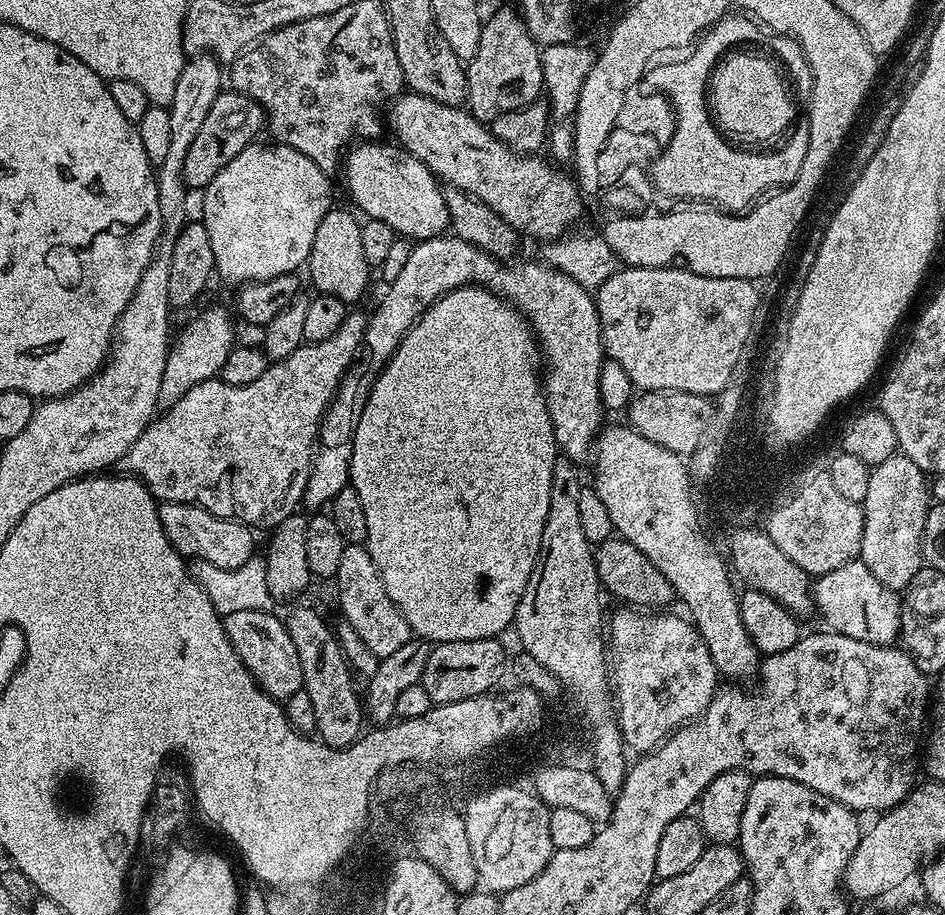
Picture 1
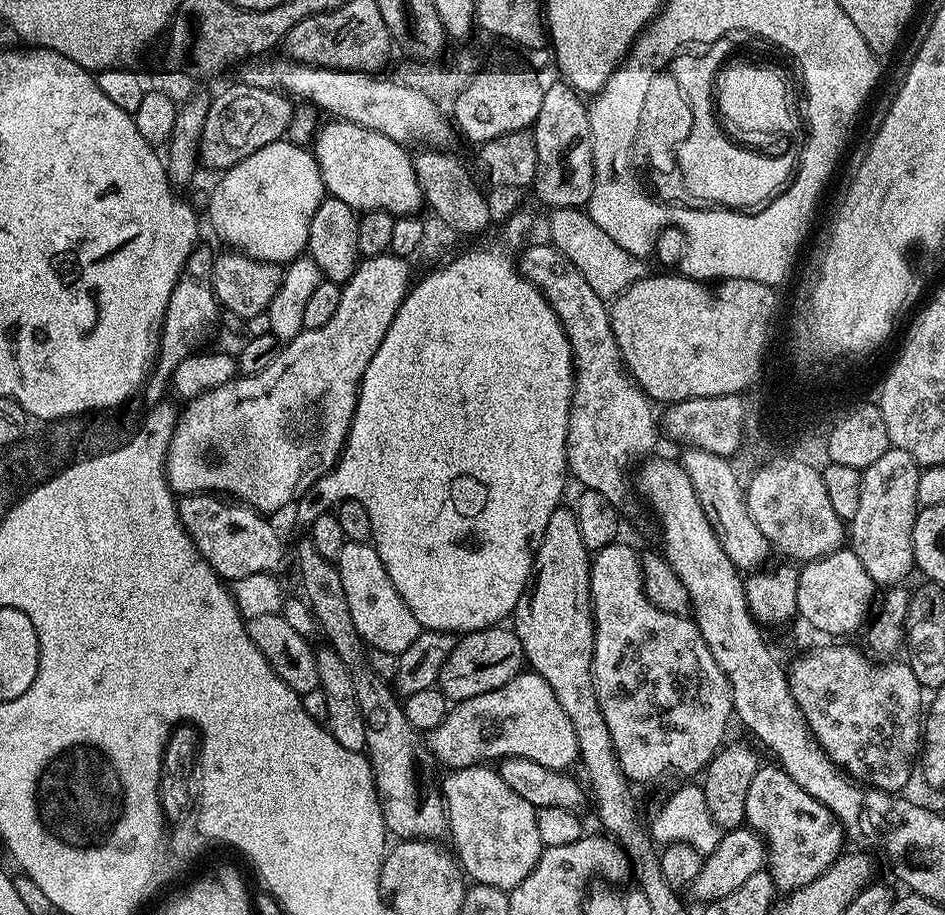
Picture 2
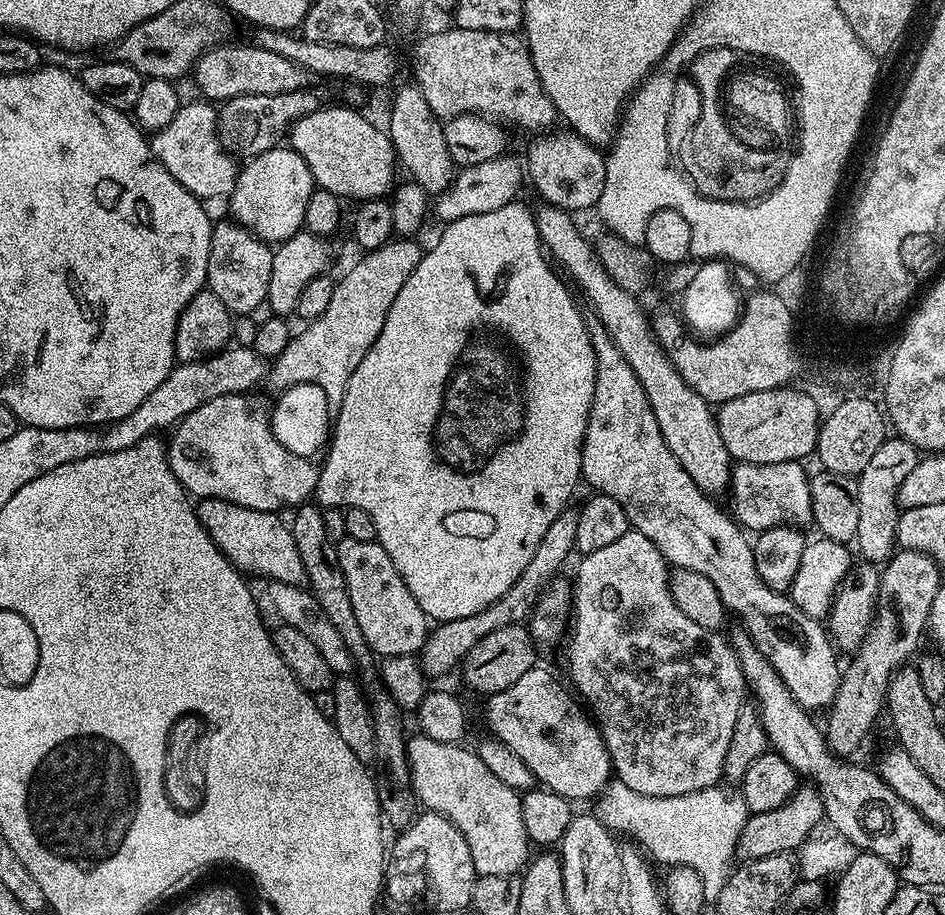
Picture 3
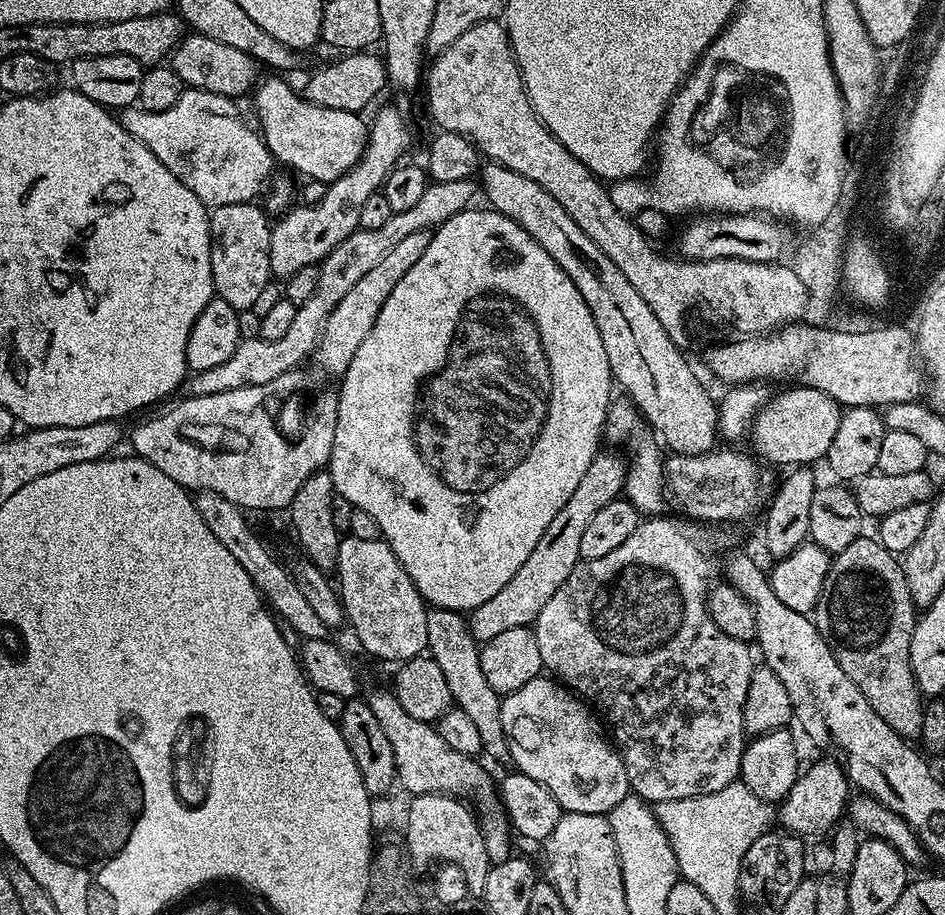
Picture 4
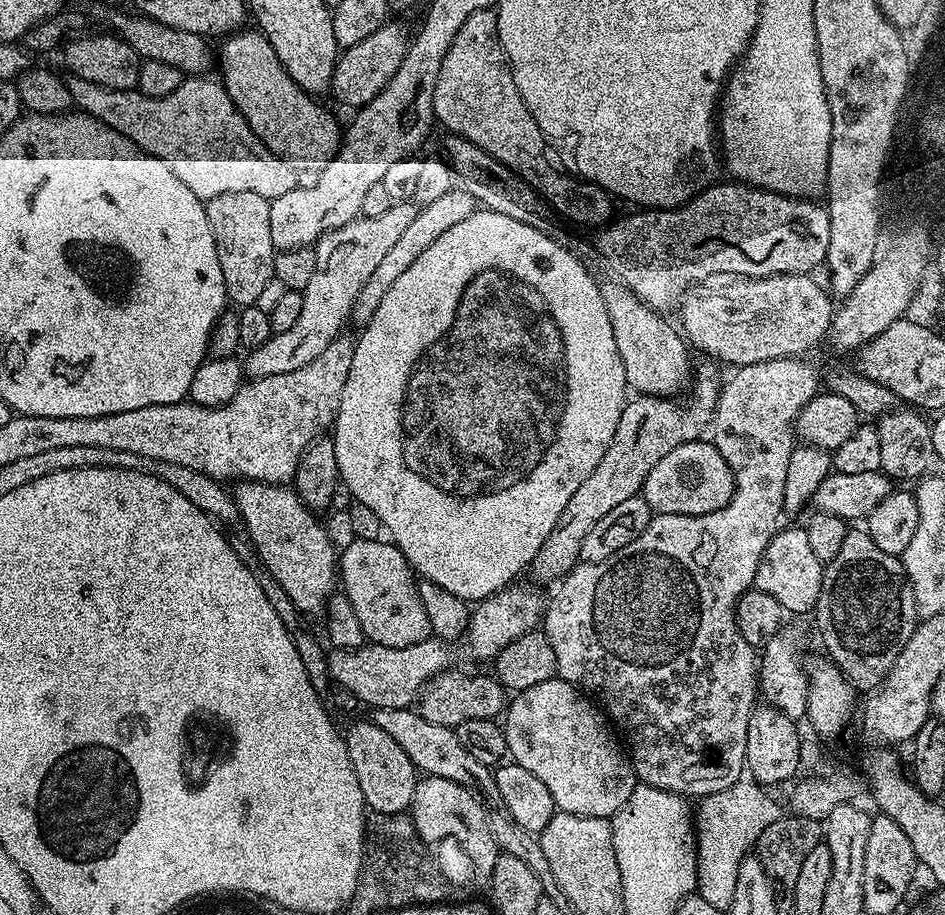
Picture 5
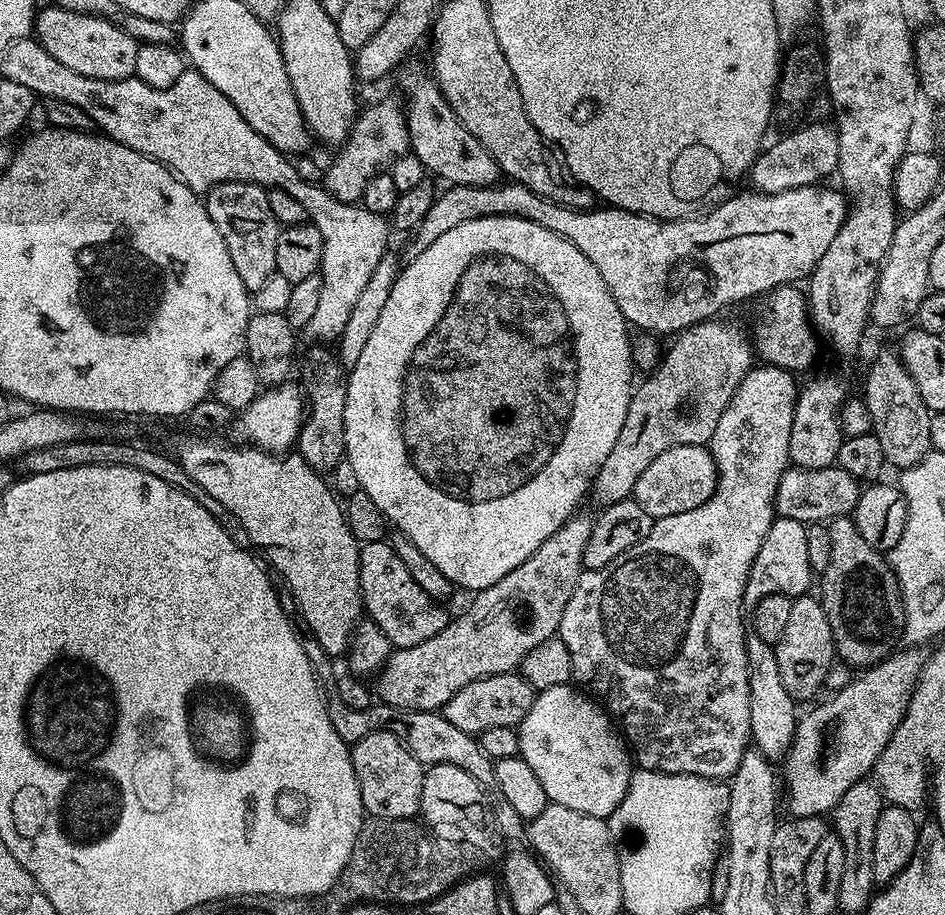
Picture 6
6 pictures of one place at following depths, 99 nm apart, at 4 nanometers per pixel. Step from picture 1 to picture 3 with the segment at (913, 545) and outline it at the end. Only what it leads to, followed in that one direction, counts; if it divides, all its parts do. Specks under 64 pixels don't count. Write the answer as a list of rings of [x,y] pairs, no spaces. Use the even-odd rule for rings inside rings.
[[[885,438],[882,446],[878,446],[874,458],[870,458],[866,470],[862,470],[856,485],[858,486],[858,530],[854,548],[861,552],[863,559],[873,566],[883,565],[892,559],[897,551],[896,527],[901,514],[901,507],[896,503],[896,495],[914,470],[918,459],[918,450],[910,442],[899,438]]]

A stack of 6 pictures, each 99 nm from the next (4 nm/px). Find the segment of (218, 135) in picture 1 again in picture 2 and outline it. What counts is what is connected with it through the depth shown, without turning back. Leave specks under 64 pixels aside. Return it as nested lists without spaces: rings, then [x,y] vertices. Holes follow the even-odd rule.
[[[233,82],[225,92],[211,97],[206,126],[202,126],[202,138],[198,151],[198,160],[208,168],[233,168],[242,158],[250,158],[254,150],[262,150],[262,146],[270,146],[270,142],[283,140],[288,136],[288,128],[292,125],[294,104],[282,92],[258,90],[258,86],[246,86]]]

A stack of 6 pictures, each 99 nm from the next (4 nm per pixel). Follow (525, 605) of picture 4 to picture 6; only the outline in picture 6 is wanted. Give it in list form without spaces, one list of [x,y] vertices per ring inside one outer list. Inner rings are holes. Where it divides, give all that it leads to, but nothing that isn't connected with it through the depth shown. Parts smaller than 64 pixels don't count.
[[[724,318],[703,320],[701,324],[690,326],[685,332],[679,333],[672,342],[656,367],[651,369],[649,376],[652,377],[635,385],[632,401],[626,410],[626,422],[622,422],[622,430],[618,433],[618,442],[614,442],[614,450],[610,450],[606,462],[602,462],[602,470],[598,470],[590,489],[600,506],[629,499],[638,478],[642,478],[646,466],[650,466],[658,454],[666,454],[666,450],[674,446],[707,445],[714,434],[714,426],[718,426],[718,418],[722,418],[742,378],[754,366],[754,345],[745,329],[743,332],[738,325],[727,324]]]

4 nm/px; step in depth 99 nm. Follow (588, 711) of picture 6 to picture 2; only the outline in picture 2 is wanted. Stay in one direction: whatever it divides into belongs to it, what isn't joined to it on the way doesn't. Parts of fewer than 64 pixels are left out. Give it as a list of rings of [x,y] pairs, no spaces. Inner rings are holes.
[[[531,670],[519,672],[498,690],[453,703],[444,721],[430,733],[430,744],[437,761],[451,769],[475,768],[485,762],[499,762],[505,756],[521,756],[563,772],[580,758],[578,734],[574,734],[566,710],[562,710],[562,702],[554,698],[546,678]]]

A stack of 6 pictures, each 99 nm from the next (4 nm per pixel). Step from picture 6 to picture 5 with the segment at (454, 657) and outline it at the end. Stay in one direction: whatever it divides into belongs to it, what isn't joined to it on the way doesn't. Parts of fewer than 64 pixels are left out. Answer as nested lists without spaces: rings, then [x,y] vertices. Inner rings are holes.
[[[520,582],[513,583],[501,592],[495,592],[493,596],[486,597],[479,601],[471,609],[466,641],[471,647],[471,654],[480,659],[491,661],[510,642],[522,638],[528,632],[537,631],[541,627],[546,611],[546,596],[543,596],[536,588],[528,585],[520,585]],[[429,638],[414,646],[395,648],[381,644],[365,643],[363,648],[338,648],[327,653],[328,672],[332,675],[333,685],[350,690],[361,704],[369,704],[369,709],[412,708],[419,701],[421,692],[432,679],[443,673],[448,664],[449,645],[439,638]]]

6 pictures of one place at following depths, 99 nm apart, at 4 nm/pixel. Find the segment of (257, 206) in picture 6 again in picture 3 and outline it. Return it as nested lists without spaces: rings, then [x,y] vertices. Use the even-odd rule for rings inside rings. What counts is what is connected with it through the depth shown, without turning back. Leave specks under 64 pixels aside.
[[[231,219],[213,223],[210,238],[210,254],[208,255],[207,291],[218,294],[222,298],[222,306],[226,306],[233,314],[250,314],[258,302],[268,298],[270,290],[270,270],[273,249],[259,236],[255,236],[246,228],[237,226]]]

